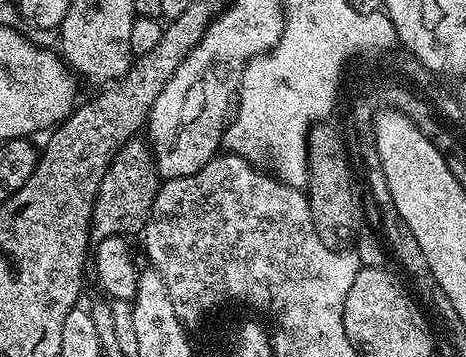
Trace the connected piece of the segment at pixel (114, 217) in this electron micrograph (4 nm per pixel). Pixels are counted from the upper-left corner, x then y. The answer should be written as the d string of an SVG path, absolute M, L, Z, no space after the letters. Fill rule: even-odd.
M136 136L126 142L117 152L117 156L109 164L105 176L101 180L99 194L95 197L95 213L91 215L91 237L95 240L113 237L115 235L138 235L147 225L155 197L161 185L161 175L153 165L153 155L148 143L142 137Z

